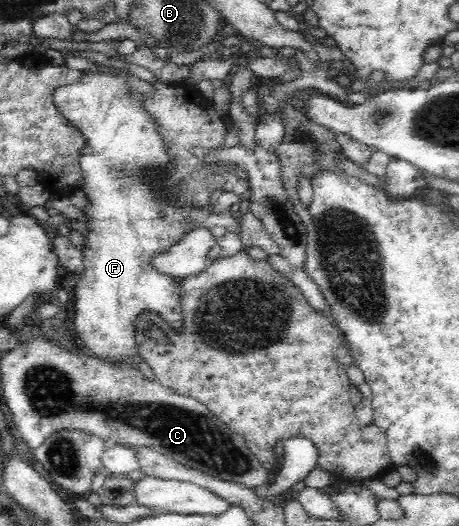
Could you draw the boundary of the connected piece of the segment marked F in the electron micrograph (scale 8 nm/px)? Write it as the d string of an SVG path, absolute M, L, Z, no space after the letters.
M121 69L119 74L106 74L96 71L92 73L92 77L88 77L88 81L80 81L80 83L74 83L74 85L68 85L68 87L62 87L56 91L54 95L54 104L56 108L60 110L60 113L64 114L68 120L76 124L84 137L88 138L90 145L86 147L85 155L80 161L80 166L84 170L84 178L86 178L86 185L82 187L82 191L86 194L86 197L90 200L90 206L86 208L83 212L86 215L86 225L89 232L86 234L88 242L90 242L90 251L82 253L84 255L84 273L80 273L76 285L74 285L74 331L78 335L79 339L83 341L83 346L88 355L93 355L93 357L99 357L99 359L105 359L105 361L133 361L133 363L140 362L140 355L138 355L138 350L133 343L133 325L138 319L138 315L143 313L144 310L156 310L164 320L170 322L172 328L179 328L181 326L181 307L179 306L179 299L177 299L177 280L172 277L166 277L165 275L160 275L156 273L147 262L149 257L156 252L161 252L167 247L174 245L176 242L184 238L184 235L190 230L200 227L200 221L196 219L191 219L192 217L190 211L194 209L175 209L171 207L167 201L161 201L161 199L153 199L153 191L151 187L141 179L141 171L146 168L157 168L158 166L165 166L168 162L168 156L163 150L163 145L161 145L161 139L155 131L153 131L153 125L149 121L149 117L139 109L139 105L133 105L131 101L127 101L127 91L130 89L130 85L126 82L128 79L128 70Z

